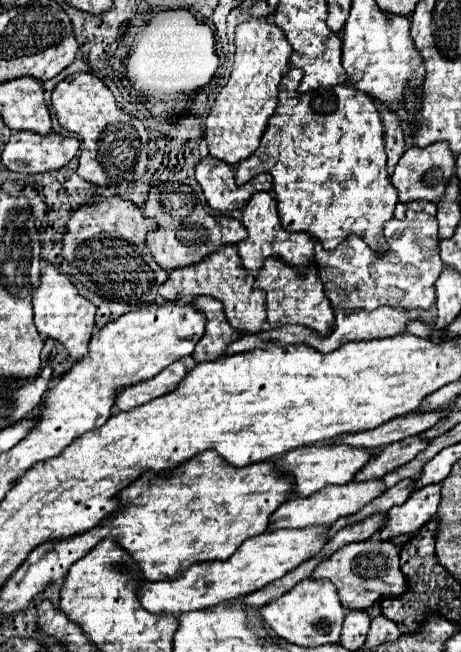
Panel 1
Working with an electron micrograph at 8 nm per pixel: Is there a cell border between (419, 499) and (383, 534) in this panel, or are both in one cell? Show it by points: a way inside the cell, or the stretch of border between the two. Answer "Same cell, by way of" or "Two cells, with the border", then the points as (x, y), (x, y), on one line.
Same cell, by way of (404, 520)

